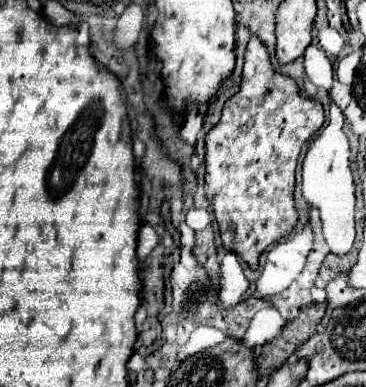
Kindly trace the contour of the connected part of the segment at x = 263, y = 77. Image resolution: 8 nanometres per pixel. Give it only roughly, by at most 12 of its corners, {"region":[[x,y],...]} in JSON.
{"region":[[245,49],[205,139],[223,247],[257,269],[297,223],[321,103]]}

